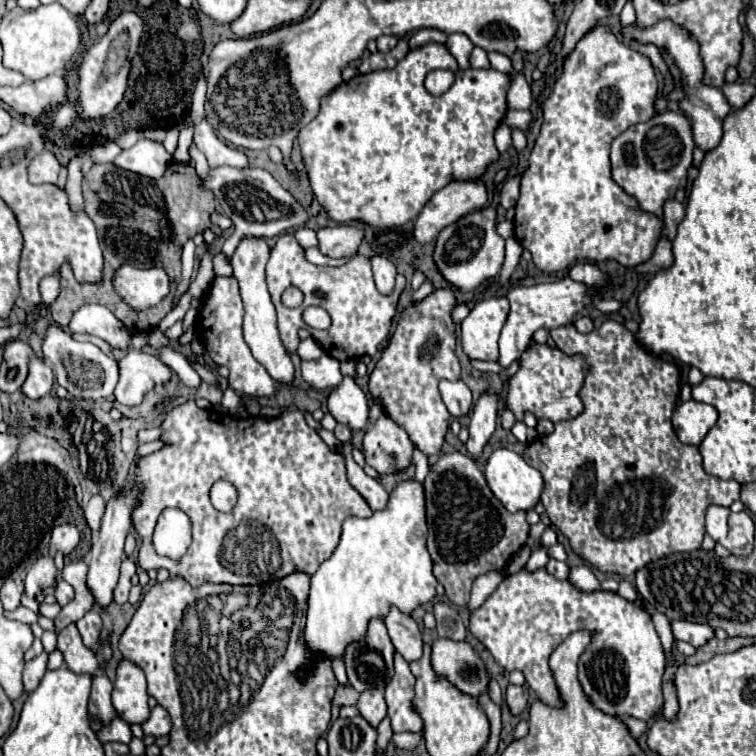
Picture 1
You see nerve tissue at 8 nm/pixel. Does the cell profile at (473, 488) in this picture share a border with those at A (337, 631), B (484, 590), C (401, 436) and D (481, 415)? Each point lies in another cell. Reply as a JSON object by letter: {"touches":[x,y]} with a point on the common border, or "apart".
{"A":{"touches":[427,535]},"B":{"touches":[474,580]},"C":"apart","D":{"touches":[470,455]}}

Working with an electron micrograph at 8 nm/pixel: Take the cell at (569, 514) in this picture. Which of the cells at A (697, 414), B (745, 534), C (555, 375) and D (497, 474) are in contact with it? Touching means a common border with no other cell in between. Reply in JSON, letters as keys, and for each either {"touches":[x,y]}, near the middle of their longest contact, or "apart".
{"A":{"touches":[676,432]},"B":{"touches":[706,510]},"C":{"touches":[581,385]},"D":{"touches":[538,471]}}

